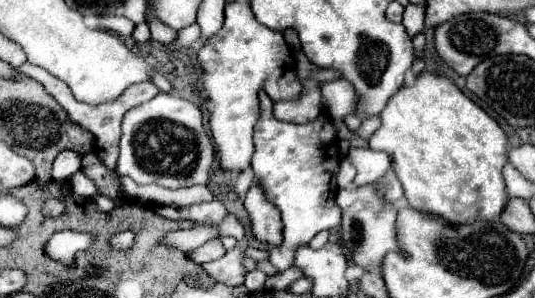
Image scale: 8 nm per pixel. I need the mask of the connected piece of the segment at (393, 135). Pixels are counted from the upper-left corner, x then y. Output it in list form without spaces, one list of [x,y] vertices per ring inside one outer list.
[[[423,71],[413,85],[403,85],[381,111],[381,127],[371,135],[369,147],[385,151],[391,157],[391,167],[403,183],[405,197],[419,211],[437,213],[451,223],[469,223],[469,219],[497,219],[507,203],[505,181],[501,175],[507,163],[507,135],[499,123],[473,103],[445,75]]]

